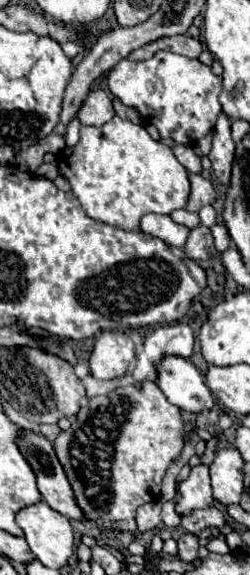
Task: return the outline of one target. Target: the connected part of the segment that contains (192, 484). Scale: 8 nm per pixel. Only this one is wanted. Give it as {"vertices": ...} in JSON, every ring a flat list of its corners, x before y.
{"vertices":[[200,463,192,467,190,477,178,485,180,499,176,503,178,515,188,515,192,509,204,509,214,503,212,489,210,489,210,477,208,477,208,465]]}

